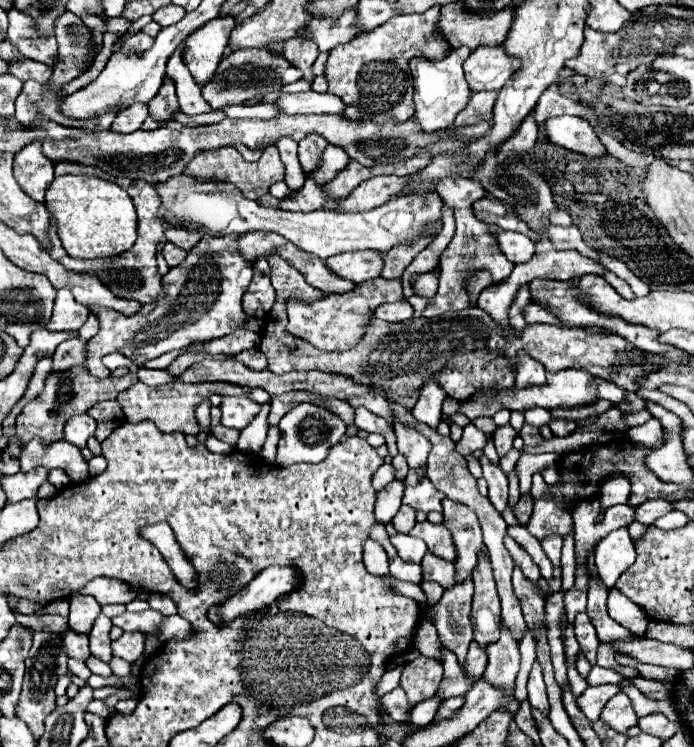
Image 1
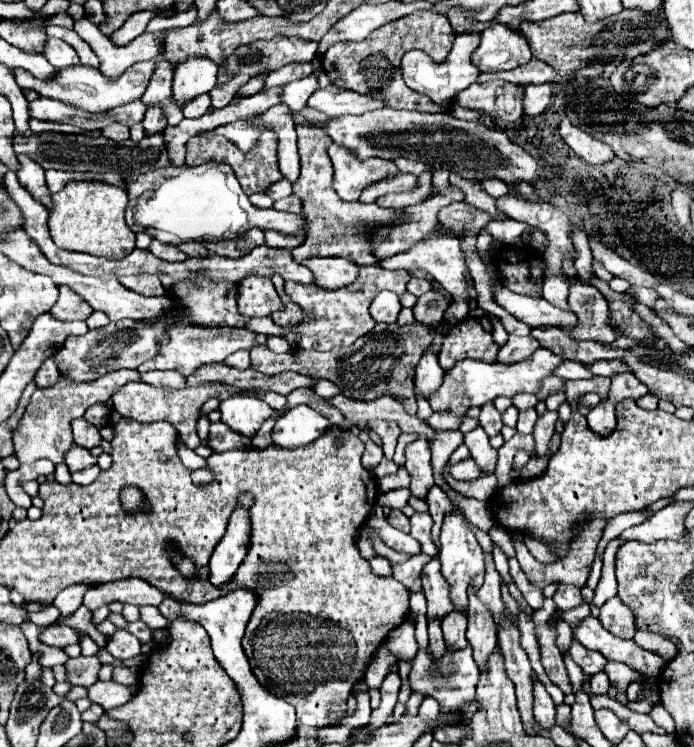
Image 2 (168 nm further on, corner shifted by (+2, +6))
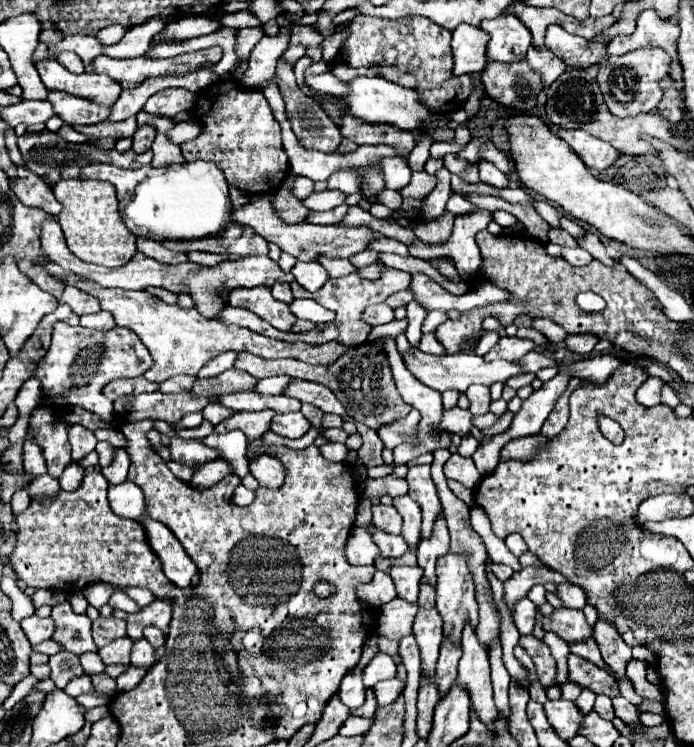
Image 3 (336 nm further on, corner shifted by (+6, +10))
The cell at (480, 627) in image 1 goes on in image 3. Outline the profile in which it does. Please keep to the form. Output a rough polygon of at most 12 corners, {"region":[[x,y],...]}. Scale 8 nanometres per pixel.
{"region":[[470,624],[462,632],[460,684],[480,720],[492,726],[488,650]]}

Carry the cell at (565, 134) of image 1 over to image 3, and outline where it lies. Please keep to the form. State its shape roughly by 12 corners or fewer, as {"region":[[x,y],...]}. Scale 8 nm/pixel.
{"region":[[558,130],[558,136],[594,170],[616,162],[608,142],[584,130]]}

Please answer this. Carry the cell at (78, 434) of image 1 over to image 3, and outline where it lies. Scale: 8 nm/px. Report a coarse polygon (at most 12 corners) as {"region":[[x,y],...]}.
{"region":[[70,426],[72,458],[80,460],[96,446],[96,436],[84,426]]}

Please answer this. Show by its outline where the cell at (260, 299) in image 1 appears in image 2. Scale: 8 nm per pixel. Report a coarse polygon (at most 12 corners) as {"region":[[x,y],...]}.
{"region":[[244,278],[238,310],[244,316],[272,316],[284,310],[272,280]]}

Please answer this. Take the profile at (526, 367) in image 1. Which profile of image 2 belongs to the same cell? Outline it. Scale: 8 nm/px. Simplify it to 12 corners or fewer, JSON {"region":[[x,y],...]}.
{"region":[[510,336],[498,362],[520,362],[540,348],[532,336]]}

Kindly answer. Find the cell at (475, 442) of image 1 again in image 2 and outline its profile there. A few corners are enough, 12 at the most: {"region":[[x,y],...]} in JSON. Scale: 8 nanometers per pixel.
{"region":[[436,430],[428,440],[436,482],[462,444],[460,430]]}

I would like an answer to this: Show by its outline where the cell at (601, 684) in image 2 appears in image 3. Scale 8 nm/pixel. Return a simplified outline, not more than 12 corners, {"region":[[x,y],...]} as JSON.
{"region":[[582,690],[576,698],[584,714],[592,710],[596,694],[592,690]]}

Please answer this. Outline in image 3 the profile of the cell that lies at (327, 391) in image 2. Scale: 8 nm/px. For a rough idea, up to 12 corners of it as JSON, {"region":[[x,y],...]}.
{"region":[[264,378],[256,384],[260,394],[282,394],[294,378]]}

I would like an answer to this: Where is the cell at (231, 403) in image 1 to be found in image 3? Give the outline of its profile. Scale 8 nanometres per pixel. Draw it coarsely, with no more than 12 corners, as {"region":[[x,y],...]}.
{"region":[[234,412],[214,430],[242,430],[248,440],[268,432],[276,412]]}

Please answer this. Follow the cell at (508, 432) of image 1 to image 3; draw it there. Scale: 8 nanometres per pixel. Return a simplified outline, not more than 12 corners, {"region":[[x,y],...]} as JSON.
{"region":[[470,386],[466,396],[470,412],[482,416],[490,412],[488,386]]}

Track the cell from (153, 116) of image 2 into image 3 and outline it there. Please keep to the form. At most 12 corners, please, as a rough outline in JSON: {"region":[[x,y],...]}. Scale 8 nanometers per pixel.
{"region":[[148,124],[134,134],[136,152],[148,150],[154,142],[156,130]]}

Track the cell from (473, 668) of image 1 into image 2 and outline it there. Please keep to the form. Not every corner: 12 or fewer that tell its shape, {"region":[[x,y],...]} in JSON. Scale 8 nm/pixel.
{"region":[[472,648],[432,660],[418,652],[410,690],[436,698],[440,718],[458,714],[474,700],[480,670]]}

